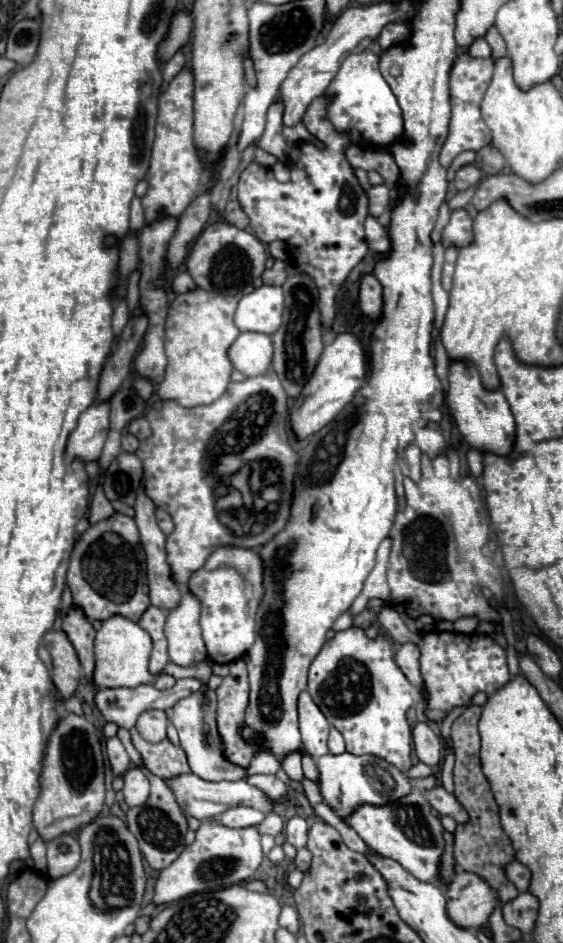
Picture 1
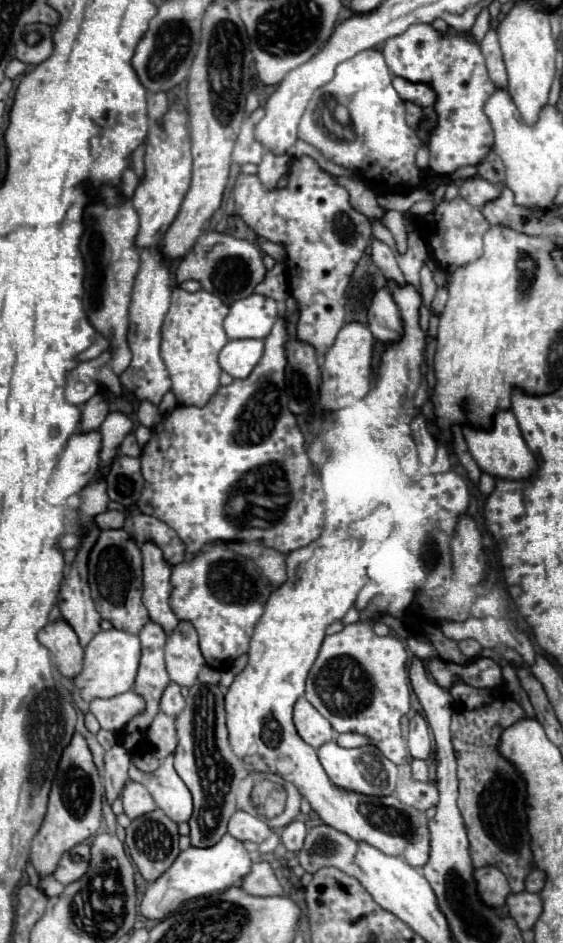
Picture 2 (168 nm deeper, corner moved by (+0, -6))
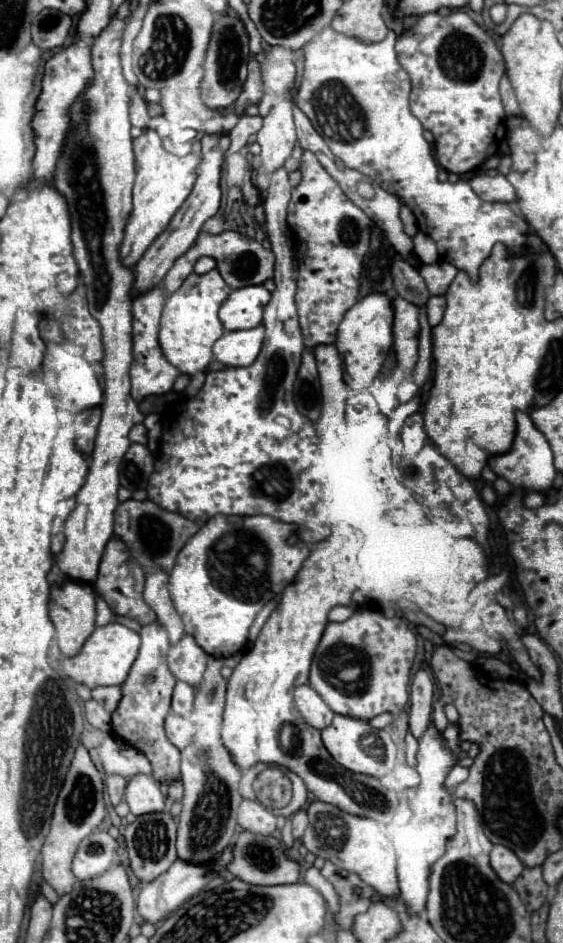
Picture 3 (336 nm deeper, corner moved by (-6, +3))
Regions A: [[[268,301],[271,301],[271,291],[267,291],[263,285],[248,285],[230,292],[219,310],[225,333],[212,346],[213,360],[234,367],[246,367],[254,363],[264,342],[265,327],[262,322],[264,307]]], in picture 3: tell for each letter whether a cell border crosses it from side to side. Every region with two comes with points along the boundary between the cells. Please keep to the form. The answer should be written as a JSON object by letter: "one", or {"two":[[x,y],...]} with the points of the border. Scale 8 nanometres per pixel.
{"A":{"two":[[261,323],[252,328],[225,331]]}}

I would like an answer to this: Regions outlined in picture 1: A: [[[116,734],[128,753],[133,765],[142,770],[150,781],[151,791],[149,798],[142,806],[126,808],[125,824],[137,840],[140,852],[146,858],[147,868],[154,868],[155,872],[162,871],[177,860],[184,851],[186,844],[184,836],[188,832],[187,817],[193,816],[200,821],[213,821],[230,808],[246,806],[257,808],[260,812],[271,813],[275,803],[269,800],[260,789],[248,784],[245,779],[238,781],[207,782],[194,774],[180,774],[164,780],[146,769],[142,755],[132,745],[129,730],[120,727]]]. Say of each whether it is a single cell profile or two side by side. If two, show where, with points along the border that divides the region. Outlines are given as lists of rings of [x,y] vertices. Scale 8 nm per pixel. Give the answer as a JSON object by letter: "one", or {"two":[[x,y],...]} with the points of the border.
{"A":{"two":[[165,780],[165,785],[186,817]]}}

